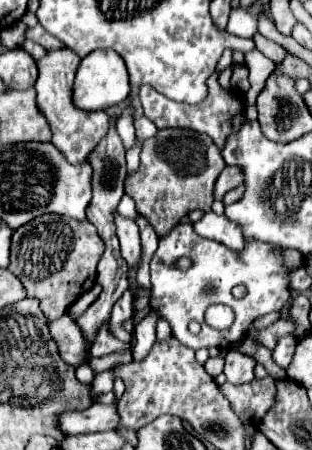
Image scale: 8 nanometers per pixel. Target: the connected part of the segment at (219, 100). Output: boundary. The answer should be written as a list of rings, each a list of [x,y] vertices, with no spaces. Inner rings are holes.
[[[213,73],[206,81],[209,85],[209,93],[205,97],[205,101],[201,101],[201,105],[185,105],[185,103],[177,103],[173,99],[167,99],[165,95],[157,93],[151,85],[141,85],[141,105],[145,111],[145,117],[149,117],[157,129],[165,129],[165,127],[185,127],[185,129],[193,129],[199,133],[205,133],[213,139],[213,143],[221,149],[225,139],[243,123],[245,113],[243,113],[243,99],[237,93],[225,93],[219,83],[217,83],[217,73]]]

